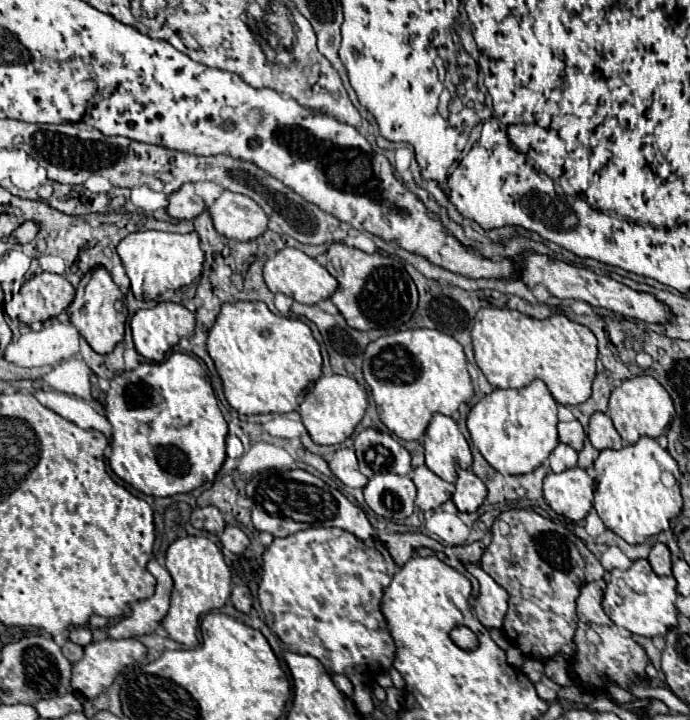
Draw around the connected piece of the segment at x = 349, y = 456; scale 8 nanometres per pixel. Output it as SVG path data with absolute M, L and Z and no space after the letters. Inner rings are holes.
M338 449L330 461L330 469L348 487L364 487L368 483L368 477L358 469L354 449Z

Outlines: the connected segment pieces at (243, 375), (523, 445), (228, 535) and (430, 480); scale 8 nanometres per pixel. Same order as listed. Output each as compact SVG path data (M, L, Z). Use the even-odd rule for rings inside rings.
M260 301L222 305L208 333L206 349L218 369L228 403L244 415L296 411L306 389L322 375L320 345L310 327L300 319L272 313Z
M540 379L522 389L494 389L470 409L466 419L474 447L498 473L504 475L530 473L540 467L560 443L556 423L556 401Z
M226 525L224 533L220 537L220 543L222 543L222 547L226 547L232 553L242 553L250 545L246 533L234 525Z
M426 465L416 467L410 475L410 479L414 481L416 489L418 489L418 497L416 497L416 507L420 507L422 511L430 511L440 507L444 501L448 501L454 493L454 485L448 481L442 481L436 473L432 473Z

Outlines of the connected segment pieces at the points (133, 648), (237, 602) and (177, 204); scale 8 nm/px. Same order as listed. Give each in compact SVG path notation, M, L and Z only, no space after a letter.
M106 637L104 641L92 641L90 645L84 647L84 657L80 661L74 663L72 667L72 687L74 691L78 691L82 697L86 699L92 699L96 695L100 695L104 689L108 689L116 675L130 663L134 661L142 661L146 657L146 647L138 641L138 639L112 639L112 637Z
M238 585L232 589L232 595L230 595L230 601L232 605L242 611L242 613L248 613L250 607L252 607L252 597L250 597L250 589L246 585Z
M182 185L168 197L168 215L174 219L194 219L204 211L204 201L194 193L194 185Z

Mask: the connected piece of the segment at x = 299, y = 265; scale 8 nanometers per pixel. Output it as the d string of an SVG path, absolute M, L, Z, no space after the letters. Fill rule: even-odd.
M286 247L266 261L264 281L272 293L284 293L304 305L314 305L322 299L328 299L338 287L338 281L320 263L316 263L312 257L304 255L300 249L294 247Z

